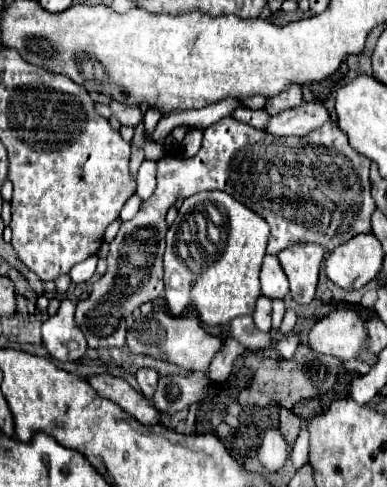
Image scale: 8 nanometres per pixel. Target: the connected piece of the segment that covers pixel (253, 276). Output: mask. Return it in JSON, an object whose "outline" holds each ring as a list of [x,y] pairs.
{"outline":[[[206,191],[196,193],[184,199],[178,209],[176,221],[170,225],[166,235],[166,303],[172,315],[182,315],[190,305],[196,307],[200,321],[206,325],[226,325],[238,315],[250,315],[254,303],[260,295],[260,265],[266,255],[268,241],[268,223],[260,219],[254,211],[238,203],[232,195],[224,191]]]}

